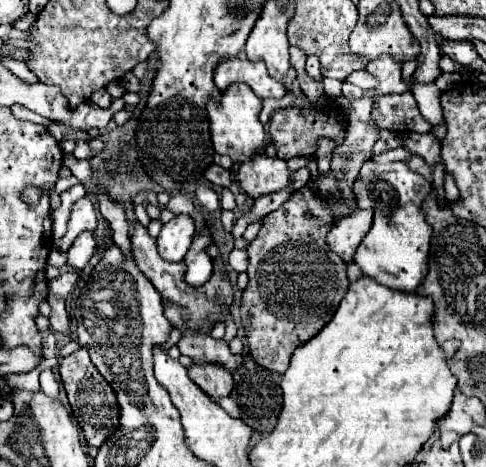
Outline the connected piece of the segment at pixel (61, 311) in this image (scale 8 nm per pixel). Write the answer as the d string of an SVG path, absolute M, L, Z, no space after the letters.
M49 292L49 296L47 296L47 302L49 302L51 308L53 308L53 312L51 312L51 316L49 316L51 328L53 328L57 334L67 334L71 324L69 324L69 316L67 316L67 312L65 312L65 302L59 300L59 298L55 298L51 292Z

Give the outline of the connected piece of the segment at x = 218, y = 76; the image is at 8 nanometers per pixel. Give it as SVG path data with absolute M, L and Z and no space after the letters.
M231 58L219 64L219 70L215 70L215 86L225 92L233 82L245 82L259 98L283 98L287 94L283 84L267 74L263 62Z

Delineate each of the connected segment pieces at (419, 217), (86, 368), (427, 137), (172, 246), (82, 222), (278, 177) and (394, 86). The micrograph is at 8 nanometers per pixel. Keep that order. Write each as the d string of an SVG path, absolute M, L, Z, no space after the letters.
M367 160L353 186L359 208L373 210L373 226L355 252L355 264L375 282L401 292L415 292L427 276L427 258L431 244L431 226L425 222L423 202L431 192L431 184L411 172L403 162L375 164Z
M79 348L77 352L63 358L59 366L59 374L61 374L61 382L69 396L69 404L73 408L73 416L77 424L81 426L87 444L99 448L103 440L107 440L119 428L119 404L115 400L115 390L101 376L101 372L93 366L87 348Z
M407 134L403 140L403 146L415 154L419 154L431 168L433 168L433 190L437 192L439 200L437 204L445 202L445 194L443 194L443 162L439 156L441 144L437 142L437 138L433 134Z
M175 216L167 224L163 224L161 234L157 236L159 254L169 262L181 262L191 246L195 232L195 224L191 216Z
M85 196L85 198L81 198L73 204L71 218L69 218L69 228L67 228L65 236L55 240L55 244L61 248L61 252L67 252L81 232L85 232L85 230L95 232L95 228L97 228L97 214L95 214L95 208L93 208L91 200Z
M259 154L251 164L239 166L237 180L251 198L259 198L283 190L289 184L289 168L281 158Z
M373 60L367 64L367 72L377 78L377 88L373 88L373 102L377 102L385 94L403 94L409 90L409 86L401 80L401 64L395 64L393 60Z

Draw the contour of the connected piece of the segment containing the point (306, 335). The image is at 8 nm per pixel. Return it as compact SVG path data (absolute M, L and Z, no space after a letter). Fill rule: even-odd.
M301 188L263 218L257 238L247 248L249 284L241 298L241 324L251 358L271 372L287 370L293 350L321 332L347 294L347 264L325 242L331 226L323 202L309 188ZM295 242L317 246L319 252L273 252L287 244L285 250L295 250Z

